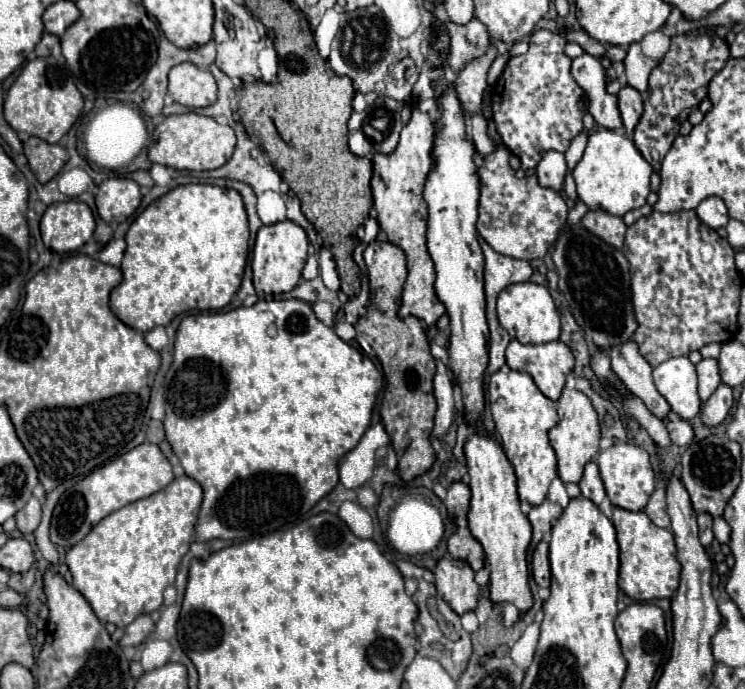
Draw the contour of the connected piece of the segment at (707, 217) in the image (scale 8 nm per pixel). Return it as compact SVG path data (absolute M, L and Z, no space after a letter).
M707 197L705 201L699 203L699 207L697 207L695 211L697 211L699 219L701 219L707 227L713 227L713 229L725 227L727 221L729 221L727 207L725 207L723 199L719 199L719 197Z

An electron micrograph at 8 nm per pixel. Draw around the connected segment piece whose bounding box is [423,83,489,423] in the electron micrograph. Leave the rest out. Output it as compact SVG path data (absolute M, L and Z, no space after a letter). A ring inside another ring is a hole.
M441 85L437 95L439 131L433 143L433 169L427 175L423 199L429 205L427 247L435 263L437 279L435 293L447 307L451 317L449 337L449 369L463 389L465 419L473 423L483 415L483 373L487 369L487 319L483 291L483 253L477 241L477 205L479 205L479 175L475 165L475 145L467 139L465 115L461 101L453 95L453 85Z

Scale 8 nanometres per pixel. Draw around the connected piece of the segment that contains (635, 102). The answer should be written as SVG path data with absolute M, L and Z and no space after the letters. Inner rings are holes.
M627 85L619 91L617 97L619 97L619 111L621 111L625 133L631 137L641 119L641 113L643 113L643 99L641 99L639 91L635 91L633 87L627 87Z

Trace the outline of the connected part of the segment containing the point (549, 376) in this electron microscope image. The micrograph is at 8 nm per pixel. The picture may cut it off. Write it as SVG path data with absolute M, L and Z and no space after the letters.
M513 339L505 351L505 357L511 369L529 373L539 391L553 401L561 397L565 377L575 365L571 349L561 341L549 341L543 345L523 345Z

